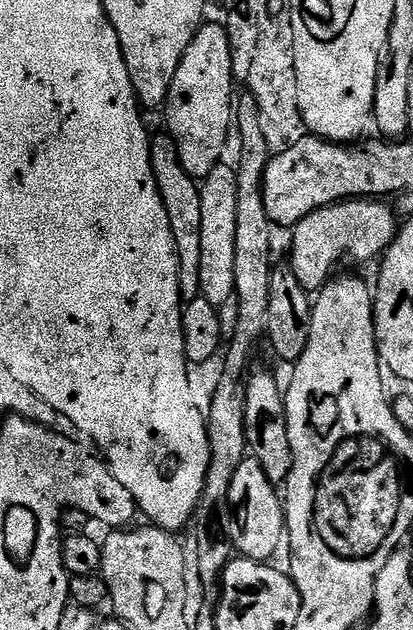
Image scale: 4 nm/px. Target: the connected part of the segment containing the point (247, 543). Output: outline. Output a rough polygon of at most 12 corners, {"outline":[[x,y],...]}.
{"outline":[[255,457],[234,474],[233,543],[261,563],[286,541],[284,502]]}

